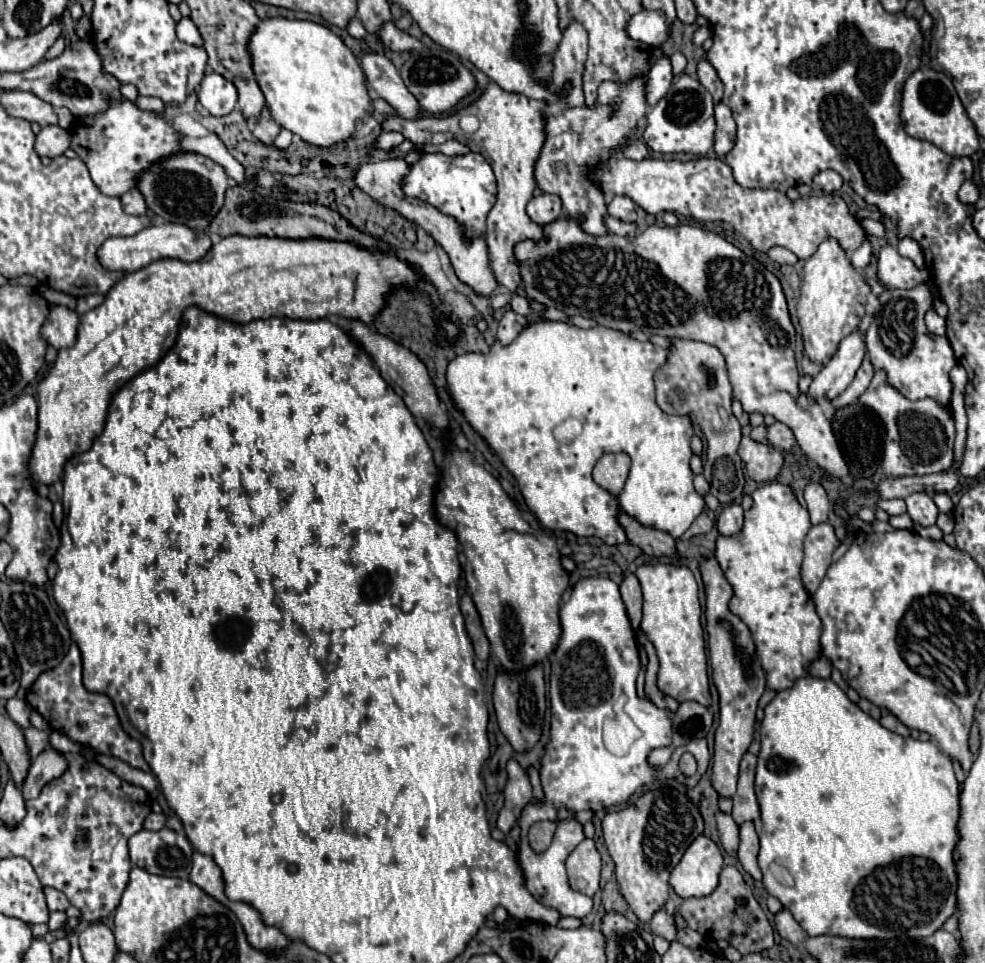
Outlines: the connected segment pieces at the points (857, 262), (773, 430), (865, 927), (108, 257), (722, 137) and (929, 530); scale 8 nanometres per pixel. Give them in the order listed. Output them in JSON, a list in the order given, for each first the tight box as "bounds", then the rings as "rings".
[{"bounds":[851,240,871,270],"rings":[[[865,240],[853,254],[851,254],[851,264],[857,268],[857,270],[863,270],[871,260],[871,244],[869,240]]]},{"bounds":[767,422,795,454],"rings":[[[775,422],[773,426],[767,428],[767,438],[769,442],[775,446],[775,448],[781,448],[783,452],[789,452],[793,454],[795,452],[795,436],[793,436],[793,430],[781,422]]]},{"bounds":[755,676,959,938],"rings":[[[805,676],[805,678],[799,678],[795,682],[793,688],[789,690],[783,690],[783,692],[777,692],[777,696],[767,704],[765,708],[765,718],[761,722],[761,752],[759,752],[759,760],[757,760],[757,772],[755,772],[755,794],[757,794],[757,802],[759,802],[759,808],[761,808],[761,848],[759,848],[759,868],[763,872],[763,886],[765,890],[779,898],[779,902],[791,910],[793,918],[799,922],[799,926],[809,934],[809,936],[821,936],[821,934],[833,934],[833,936],[845,936],[845,938],[921,938],[921,936],[931,936],[935,930],[941,928],[941,924],[951,916],[955,914],[957,910],[957,874],[955,874],[955,860],[953,860],[953,850],[955,850],[955,844],[957,844],[957,818],[959,818],[959,782],[955,778],[955,772],[953,772],[953,764],[951,764],[951,758],[947,754],[943,754],[933,742],[921,742],[921,740],[915,740],[915,738],[903,738],[887,728],[883,728],[877,720],[873,720],[869,714],[865,714],[857,704],[853,704],[847,694],[833,682],[833,680],[823,680],[823,678],[813,678],[813,676]]]},{"bounds":[97,224,211,272],"rings":[[[161,224],[161,226],[147,226],[133,236],[113,236],[107,238],[99,250],[97,258],[105,270],[121,270],[121,272],[135,272],[149,266],[161,258],[177,258],[177,260],[201,260],[207,250],[211,248],[211,240],[205,232],[195,232],[191,228],[183,228],[183,224]]]},{"bounds":[715,102,735,156],"rings":[[[719,102],[715,104],[715,118],[717,118],[717,130],[715,130],[715,154],[717,156],[725,156],[733,144],[735,144],[735,120],[731,116],[731,110]]]},{"bounds":[914,524,943,540],"rings":[[[917,524],[914,525],[914,531],[918,533],[921,537],[931,540],[942,540],[943,532],[939,530],[938,526],[922,527]]]}]

